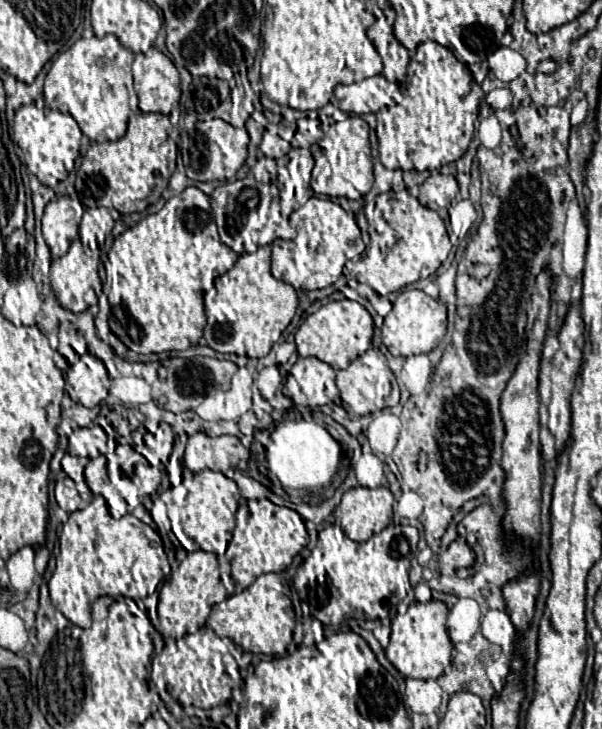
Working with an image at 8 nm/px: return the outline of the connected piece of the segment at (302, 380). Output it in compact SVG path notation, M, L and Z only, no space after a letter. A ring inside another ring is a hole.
M298 351L297 363L291 369L291 375L301 385L301 391L307 395L309 405L327 405L337 399L339 389L335 385L335 369L317 357L301 357Z

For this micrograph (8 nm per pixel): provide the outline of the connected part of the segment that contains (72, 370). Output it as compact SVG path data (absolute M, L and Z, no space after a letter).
M70 346L60 348L59 352L69 361L69 371L65 373L65 391L71 399L85 407L99 405L107 397L111 385L103 361L88 352L79 355Z

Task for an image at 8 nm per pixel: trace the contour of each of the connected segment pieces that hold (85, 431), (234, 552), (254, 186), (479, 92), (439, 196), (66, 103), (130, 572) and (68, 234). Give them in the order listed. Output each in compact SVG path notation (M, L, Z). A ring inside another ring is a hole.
M98 425L78 428L68 438L68 453L89 459L98 458L102 454L95 445L95 441L105 441L104 439L107 439L107 434Z
M269 499L243 501L235 515L235 531L223 556L219 558L219 579L227 597L247 589L263 573L285 571L293 557L307 546L307 529L299 513L289 507L279 507Z
M253 177L237 179L233 183L219 185L211 195L211 209L219 227L221 241L229 245L235 253L254 253L261 245L269 245L275 239L291 240L295 238L293 231L289 229L287 235L279 233L279 227L273 219L269 219L269 205L273 195L273 209L277 209L277 215L289 223L288 218L283 217L280 211L279 190L274 183L257 183Z
M433 41L419 45L404 81L387 83L387 107L373 113L377 118L379 159L387 169L439 171L467 151L485 93L465 63L457 61L447 47Z
M436 173L420 186L419 202L433 210L447 208L459 191L458 182L452 175Z
M107 35L103 39L81 37L53 61L43 85L45 105L63 113L71 113L91 141L121 139L129 121L129 93L125 77L131 69L131 63L133 51L123 47L115 35Z
M99 495L93 497L89 507L85 507L81 511L73 511L69 515L69 521L63 525L59 543L61 543L61 553L57 559L57 569L49 581L51 601L71 623L75 623L83 629L91 627L91 603L97 597L101 597L101 595L124 596L139 601L139 599L153 595L157 585L165 579L165 573L161 569L161 559L155 551L155 545L163 545L157 531L153 531L149 525L141 523L133 515L113 519L107 509L107 503Z
M61 197L47 203L41 228L53 259L67 253L71 241L79 237L79 224L83 213L83 205L78 199Z

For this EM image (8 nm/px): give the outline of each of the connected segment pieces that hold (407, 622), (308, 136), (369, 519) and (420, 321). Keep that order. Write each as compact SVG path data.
M413 601L405 613L398 613L391 621L389 647L385 649L387 659L393 667L411 679L437 679L451 663L453 643L447 635L447 605L441 601L419 603Z
M309 111L296 120L296 131L290 144L293 148L310 148L323 135L317 112Z
M387 487L349 489L339 505L341 529L353 541L367 541L393 519L393 495Z
M407 289L395 299L393 309L385 317L385 323L381 327L381 339L391 355L407 357L407 355L433 351L443 341L445 329L447 329L447 307L445 307L445 303L425 295L419 289Z

